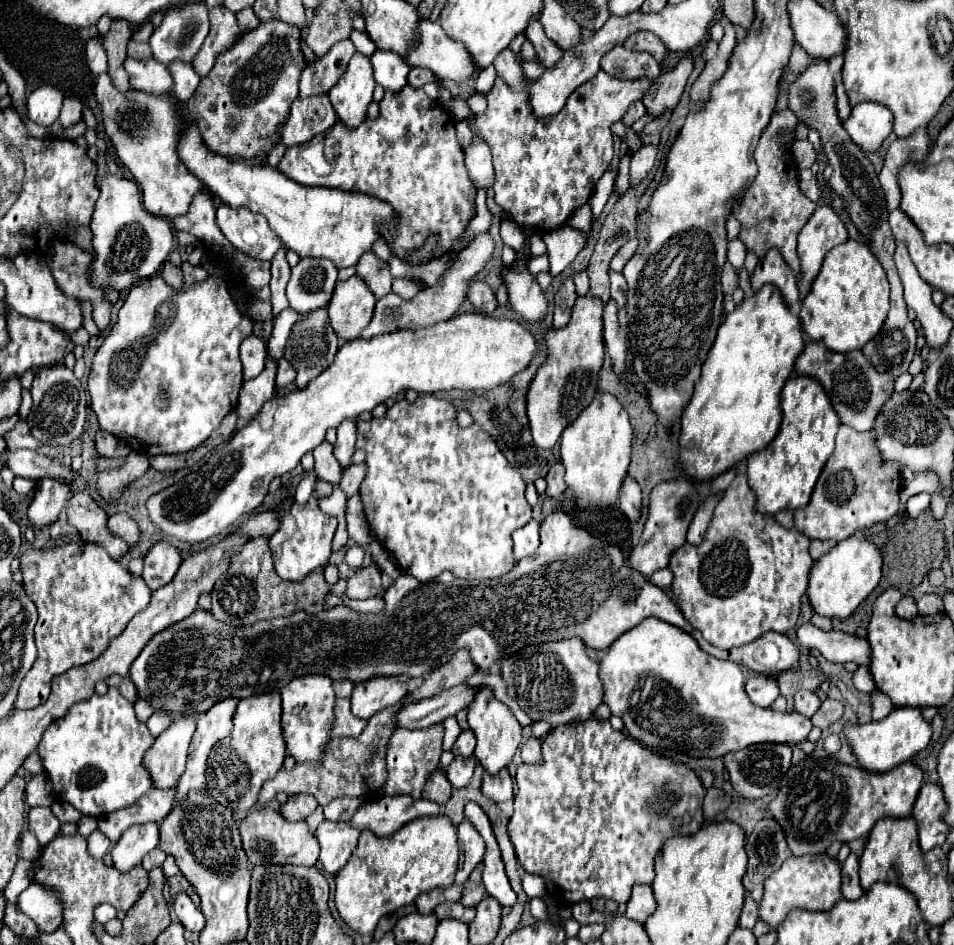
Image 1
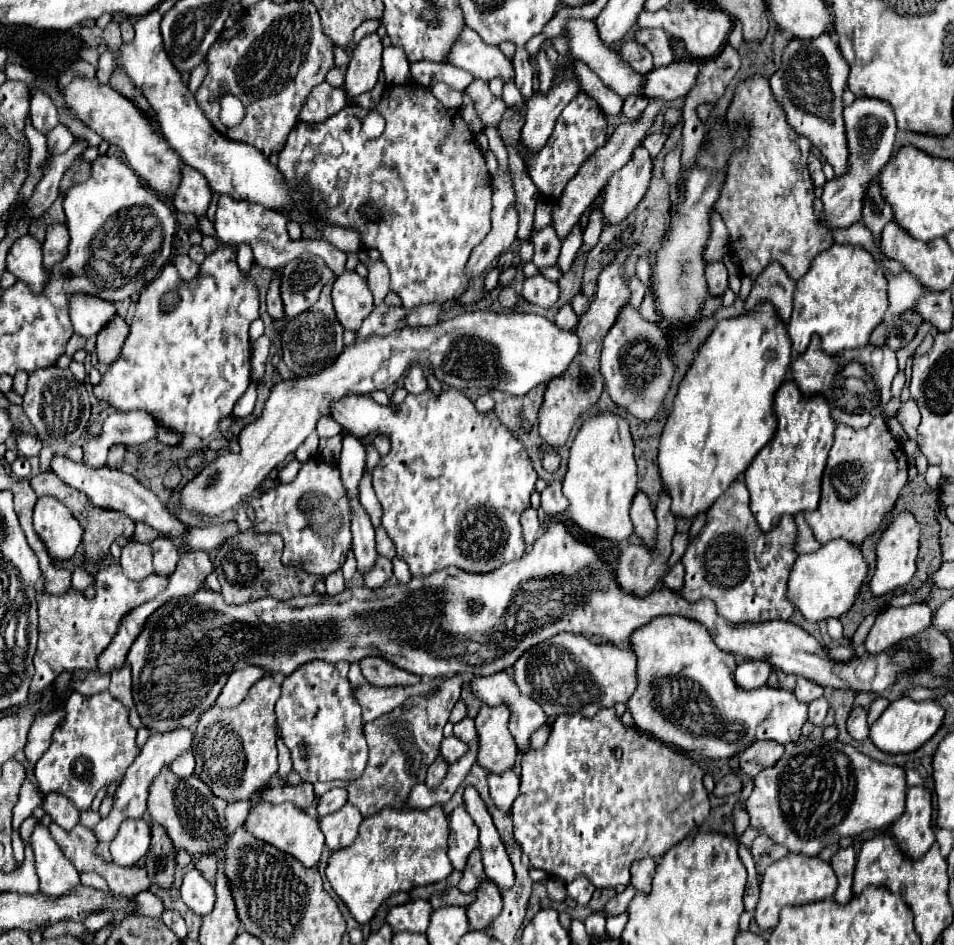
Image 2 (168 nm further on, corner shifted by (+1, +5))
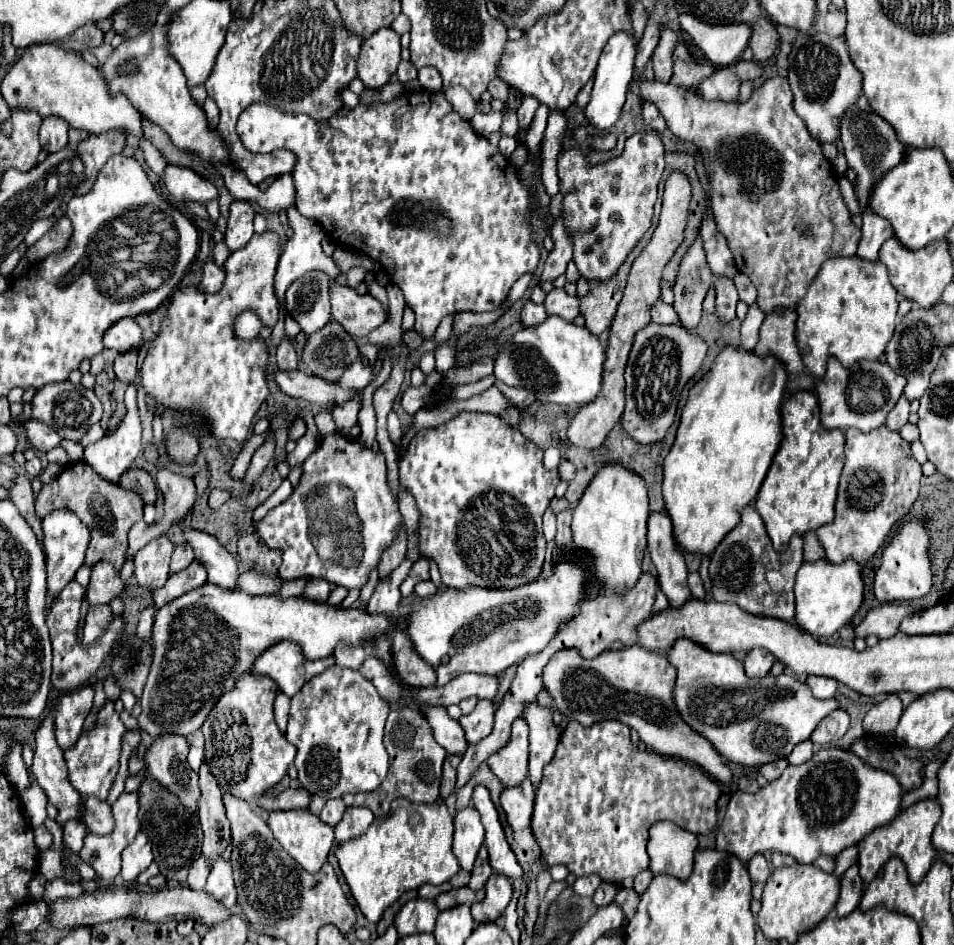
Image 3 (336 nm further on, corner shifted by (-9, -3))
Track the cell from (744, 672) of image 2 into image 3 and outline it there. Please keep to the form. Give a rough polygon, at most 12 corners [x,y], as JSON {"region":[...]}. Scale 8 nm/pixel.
{"region":[[750,651],[744,659],[748,679],[770,673],[776,657],[768,651]]}

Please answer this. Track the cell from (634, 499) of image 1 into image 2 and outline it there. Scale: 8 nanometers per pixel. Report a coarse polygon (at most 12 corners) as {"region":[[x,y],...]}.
{"region":[[644,493],[634,497],[630,519],[644,545],[656,549],[656,515]]}

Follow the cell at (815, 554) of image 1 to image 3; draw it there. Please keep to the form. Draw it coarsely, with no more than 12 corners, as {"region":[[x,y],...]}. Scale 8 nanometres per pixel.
{"region":[[814,531],[804,535],[804,561],[824,559]]}

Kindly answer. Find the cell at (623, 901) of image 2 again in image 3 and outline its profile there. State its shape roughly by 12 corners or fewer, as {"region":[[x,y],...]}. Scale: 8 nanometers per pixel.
{"region":[[648,869],[636,875],[634,891],[638,895],[648,889],[652,881]]}

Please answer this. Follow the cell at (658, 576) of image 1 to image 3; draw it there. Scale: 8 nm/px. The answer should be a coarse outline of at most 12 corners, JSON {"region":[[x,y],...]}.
{"region":[[688,573],[688,587],[694,599],[706,597],[698,573]]}

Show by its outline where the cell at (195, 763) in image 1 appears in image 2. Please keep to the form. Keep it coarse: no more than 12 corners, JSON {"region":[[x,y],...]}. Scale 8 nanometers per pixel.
{"region":[[246,665],[230,675],[220,707],[238,705],[248,689],[266,675],[262,667]]}

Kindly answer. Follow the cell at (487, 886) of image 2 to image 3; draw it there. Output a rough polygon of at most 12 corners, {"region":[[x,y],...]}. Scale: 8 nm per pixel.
{"region":[[494,873],[484,901],[472,905],[478,925],[494,923],[512,899],[512,885]]}

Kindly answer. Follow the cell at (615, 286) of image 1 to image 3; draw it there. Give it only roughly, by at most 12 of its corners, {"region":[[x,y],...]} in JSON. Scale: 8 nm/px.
{"region":[[662,299],[652,305],[654,323],[676,323],[678,315]]}

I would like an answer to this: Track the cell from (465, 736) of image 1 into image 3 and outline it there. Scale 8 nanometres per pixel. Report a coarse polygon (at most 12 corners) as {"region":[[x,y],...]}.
{"region":[[478,701],[460,719],[468,743],[490,735],[496,709],[492,701]]}

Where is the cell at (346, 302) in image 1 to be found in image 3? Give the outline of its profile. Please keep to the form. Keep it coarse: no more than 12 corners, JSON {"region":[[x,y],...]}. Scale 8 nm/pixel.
{"region":[[330,283],[332,319],[354,339],[386,321],[382,303]]}

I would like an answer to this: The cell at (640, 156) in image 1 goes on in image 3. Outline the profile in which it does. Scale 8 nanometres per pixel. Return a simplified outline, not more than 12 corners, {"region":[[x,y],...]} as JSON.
{"region":[[628,137],[588,167],[558,155],[574,263],[610,279],[648,231],[664,145]]}

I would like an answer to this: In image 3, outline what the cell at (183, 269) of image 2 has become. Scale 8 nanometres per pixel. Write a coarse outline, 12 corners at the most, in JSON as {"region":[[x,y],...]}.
{"region":[[212,261],[202,265],[200,287],[206,293],[220,291],[224,269]]}

